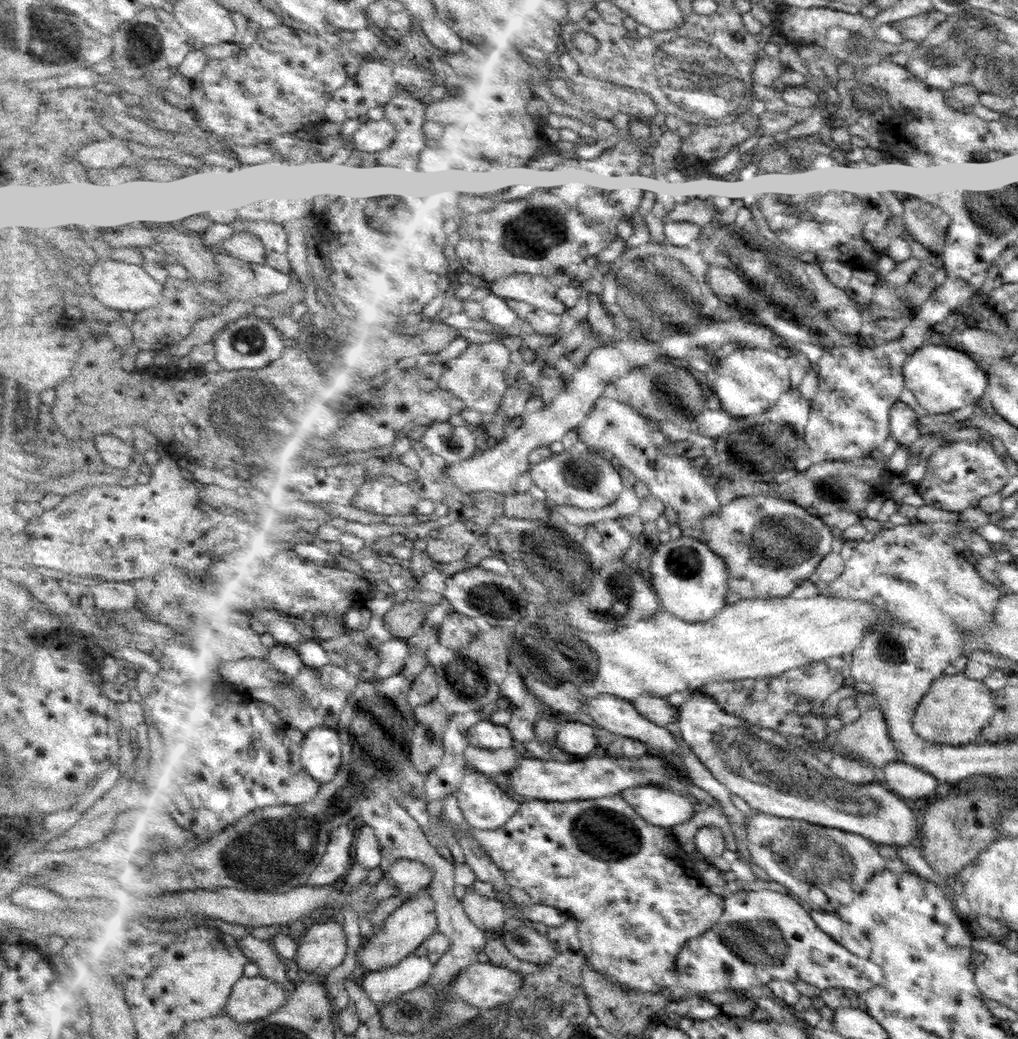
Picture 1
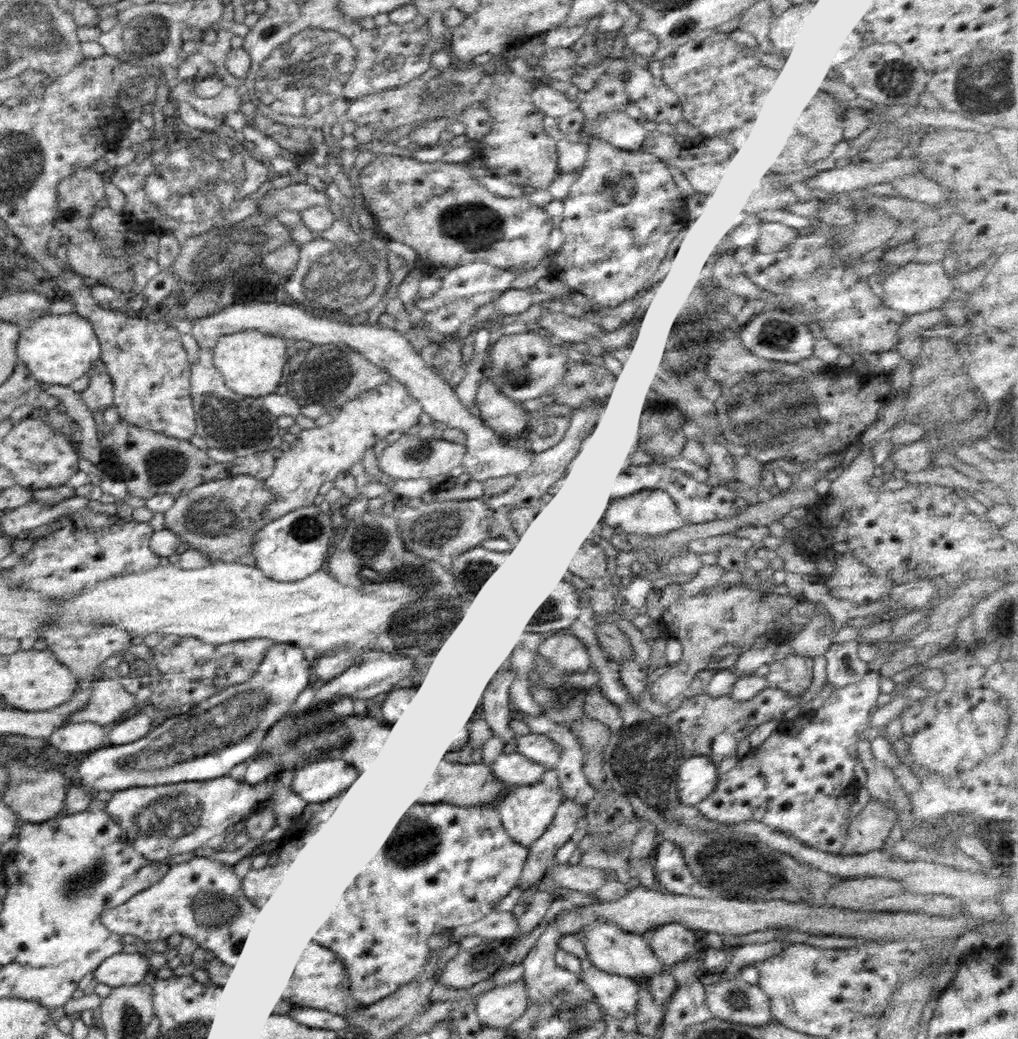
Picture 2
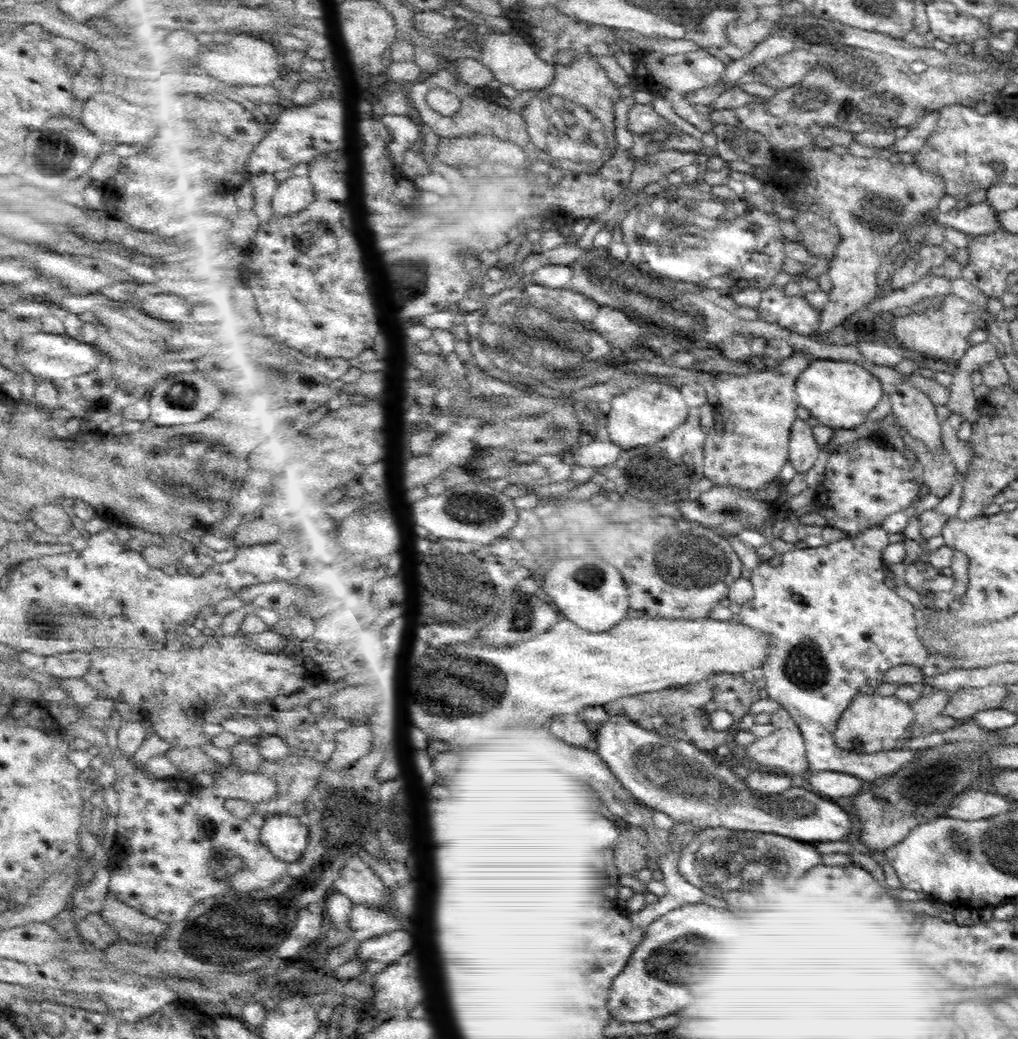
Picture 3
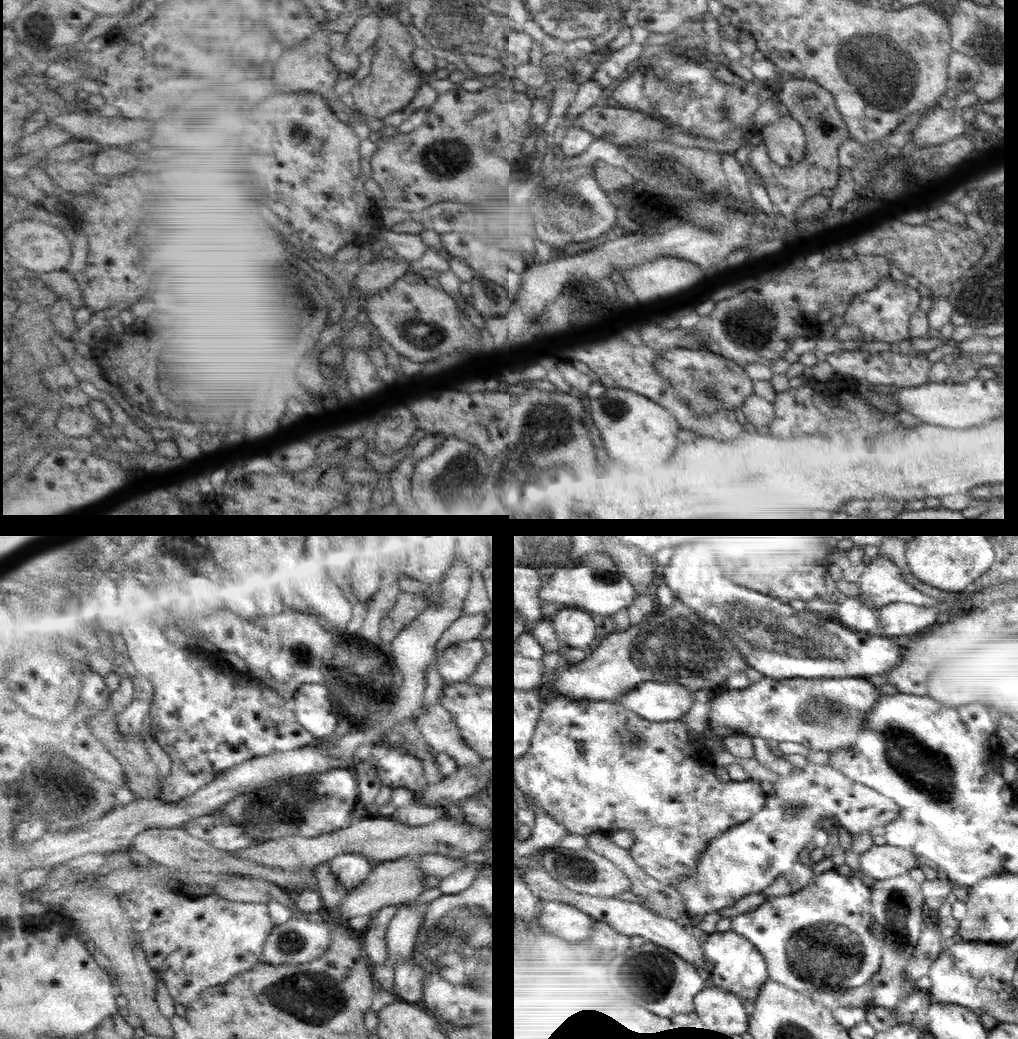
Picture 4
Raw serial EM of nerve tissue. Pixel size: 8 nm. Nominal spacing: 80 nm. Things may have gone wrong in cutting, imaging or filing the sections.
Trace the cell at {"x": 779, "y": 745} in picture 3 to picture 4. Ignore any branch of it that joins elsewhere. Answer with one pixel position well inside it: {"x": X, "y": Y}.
{"x": 882, "y": 582}

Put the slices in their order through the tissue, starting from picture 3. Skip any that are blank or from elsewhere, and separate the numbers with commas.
3, 1, 2, 4

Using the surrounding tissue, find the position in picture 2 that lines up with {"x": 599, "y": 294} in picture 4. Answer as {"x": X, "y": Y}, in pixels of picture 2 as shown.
{"x": 321, "y": 353}

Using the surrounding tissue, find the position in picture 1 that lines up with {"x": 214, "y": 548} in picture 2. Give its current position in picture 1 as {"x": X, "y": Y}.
{"x": 778, "y": 577}

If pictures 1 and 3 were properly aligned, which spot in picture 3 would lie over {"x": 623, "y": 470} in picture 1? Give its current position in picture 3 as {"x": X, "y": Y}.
{"x": 514, "y": 501}

